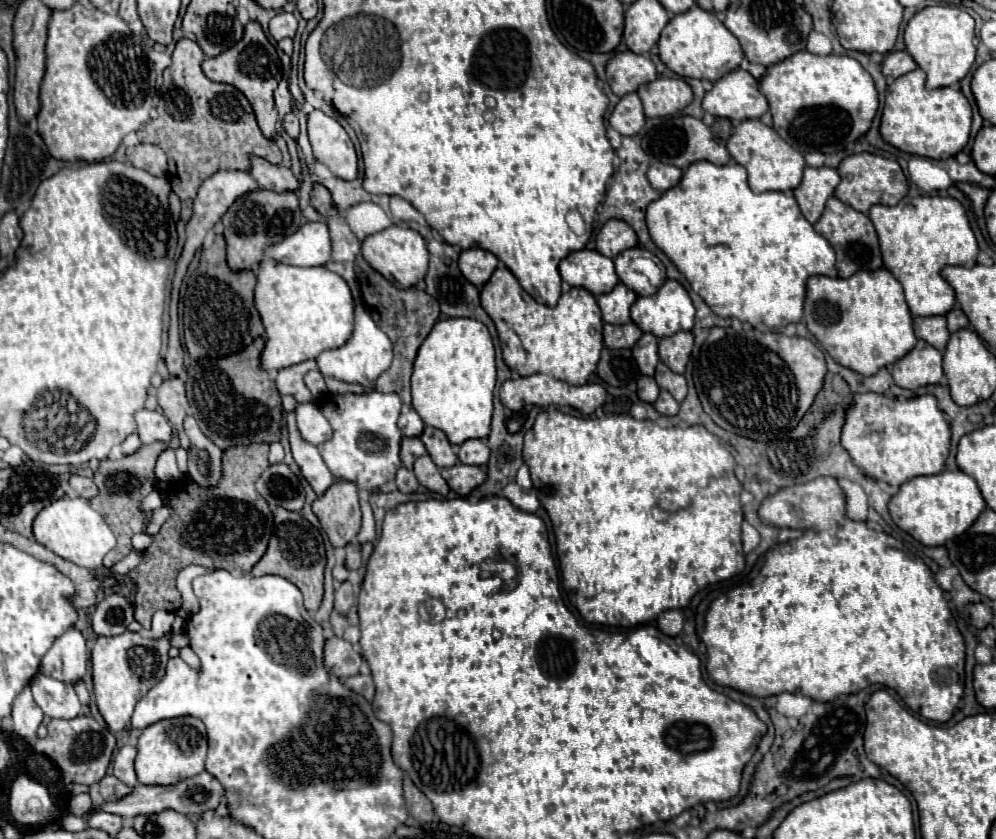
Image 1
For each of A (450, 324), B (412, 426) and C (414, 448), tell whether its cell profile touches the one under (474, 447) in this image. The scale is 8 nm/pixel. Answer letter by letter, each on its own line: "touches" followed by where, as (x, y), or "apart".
A: touches (470, 439)
B: apart
C: apart

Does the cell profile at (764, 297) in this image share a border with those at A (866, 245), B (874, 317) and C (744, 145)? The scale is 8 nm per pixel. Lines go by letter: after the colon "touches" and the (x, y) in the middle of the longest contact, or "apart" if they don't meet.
A: touches (831, 247)
B: touches (805, 290)
C: touches (749, 184)

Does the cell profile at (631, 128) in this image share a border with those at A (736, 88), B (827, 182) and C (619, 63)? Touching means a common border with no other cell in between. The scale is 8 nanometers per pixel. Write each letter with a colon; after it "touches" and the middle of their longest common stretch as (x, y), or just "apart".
A: apart
B: apart
C: touches (628, 93)

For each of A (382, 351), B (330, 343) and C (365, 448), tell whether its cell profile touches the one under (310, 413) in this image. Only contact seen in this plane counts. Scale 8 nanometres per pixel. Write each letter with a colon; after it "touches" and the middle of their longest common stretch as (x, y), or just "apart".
A: apart
B: apart
C: touches (329, 423)

